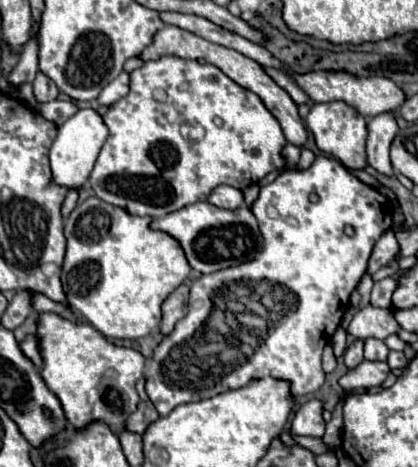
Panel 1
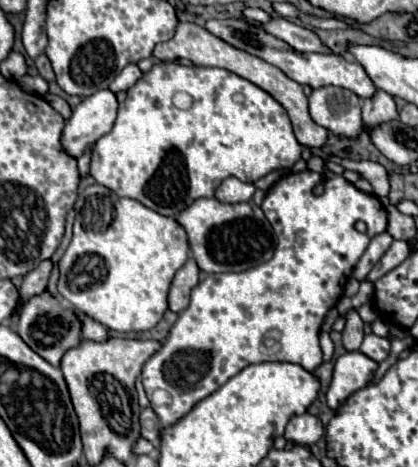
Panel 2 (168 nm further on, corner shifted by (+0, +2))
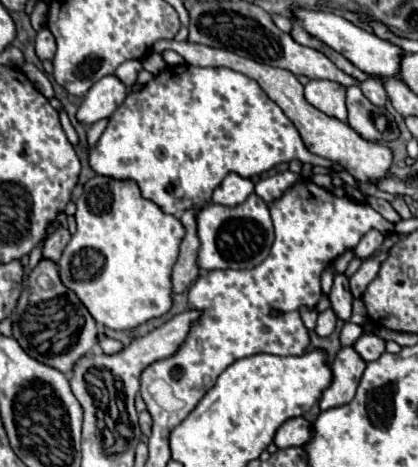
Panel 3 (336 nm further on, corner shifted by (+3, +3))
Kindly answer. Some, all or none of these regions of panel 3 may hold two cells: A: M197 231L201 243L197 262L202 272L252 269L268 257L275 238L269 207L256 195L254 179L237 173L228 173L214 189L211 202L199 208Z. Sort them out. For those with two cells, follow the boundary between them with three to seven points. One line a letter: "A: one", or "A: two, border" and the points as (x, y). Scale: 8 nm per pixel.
A: two, border (254, 192), (235, 206), (210, 202)

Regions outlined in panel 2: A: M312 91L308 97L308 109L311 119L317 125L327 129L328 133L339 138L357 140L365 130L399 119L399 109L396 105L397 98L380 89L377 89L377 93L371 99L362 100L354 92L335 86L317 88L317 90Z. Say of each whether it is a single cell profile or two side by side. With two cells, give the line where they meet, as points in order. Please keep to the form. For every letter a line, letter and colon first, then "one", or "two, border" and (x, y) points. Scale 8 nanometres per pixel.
A: two, border (361, 100), (359, 102), (361, 120), (365, 129)

